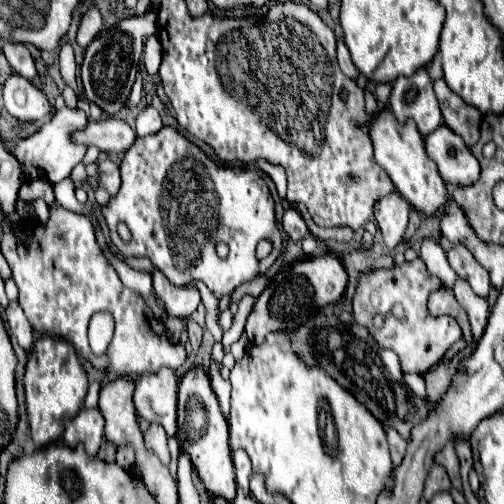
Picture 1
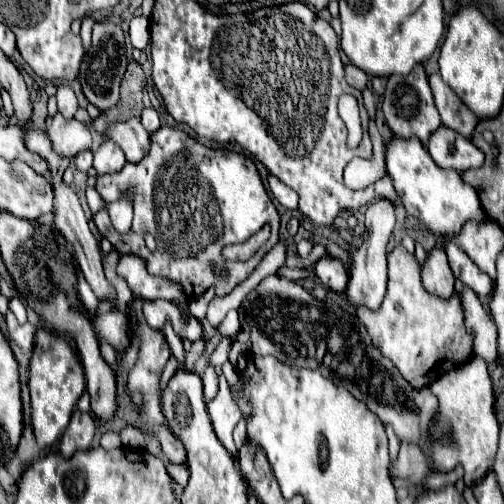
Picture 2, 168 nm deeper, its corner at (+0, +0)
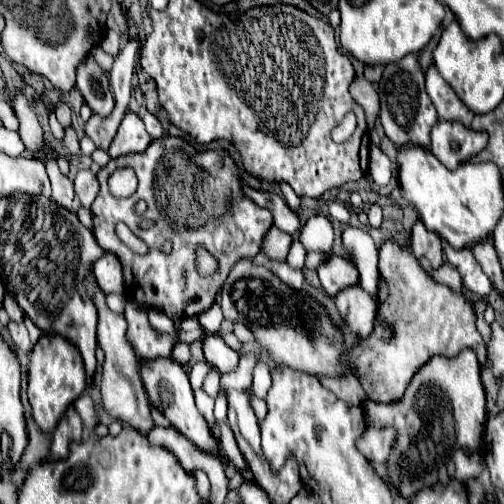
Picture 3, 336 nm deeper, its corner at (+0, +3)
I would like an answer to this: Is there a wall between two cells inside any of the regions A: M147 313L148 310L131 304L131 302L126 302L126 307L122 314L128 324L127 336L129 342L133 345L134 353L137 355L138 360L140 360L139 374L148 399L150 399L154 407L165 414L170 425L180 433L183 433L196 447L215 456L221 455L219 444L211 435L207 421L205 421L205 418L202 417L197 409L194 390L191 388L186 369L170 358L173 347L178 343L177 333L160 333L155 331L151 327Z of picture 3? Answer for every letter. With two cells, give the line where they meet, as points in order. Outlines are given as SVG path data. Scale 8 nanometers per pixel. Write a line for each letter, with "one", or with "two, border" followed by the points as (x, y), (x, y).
A: two, border (169, 358), (163, 356), (140, 360)

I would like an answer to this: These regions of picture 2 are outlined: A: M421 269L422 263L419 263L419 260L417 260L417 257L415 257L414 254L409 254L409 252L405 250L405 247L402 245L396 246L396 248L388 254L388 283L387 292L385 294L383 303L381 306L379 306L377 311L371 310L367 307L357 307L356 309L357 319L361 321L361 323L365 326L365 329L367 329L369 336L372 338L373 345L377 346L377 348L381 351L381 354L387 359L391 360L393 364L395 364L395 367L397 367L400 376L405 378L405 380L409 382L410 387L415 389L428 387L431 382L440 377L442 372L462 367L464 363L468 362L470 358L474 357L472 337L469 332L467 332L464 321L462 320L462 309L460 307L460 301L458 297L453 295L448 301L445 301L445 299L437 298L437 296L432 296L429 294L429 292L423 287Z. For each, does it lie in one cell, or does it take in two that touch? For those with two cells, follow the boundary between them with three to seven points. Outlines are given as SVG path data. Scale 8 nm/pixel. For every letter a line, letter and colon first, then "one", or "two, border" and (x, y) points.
A: one

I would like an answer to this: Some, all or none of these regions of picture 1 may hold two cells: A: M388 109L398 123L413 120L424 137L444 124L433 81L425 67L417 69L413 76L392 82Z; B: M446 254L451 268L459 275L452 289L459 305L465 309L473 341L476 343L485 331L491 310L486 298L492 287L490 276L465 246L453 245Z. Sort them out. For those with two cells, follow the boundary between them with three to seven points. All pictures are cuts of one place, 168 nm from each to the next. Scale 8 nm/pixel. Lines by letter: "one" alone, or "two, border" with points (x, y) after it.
A: one
B: two, border (459, 278), (464, 279), (478, 295), (485, 297)

